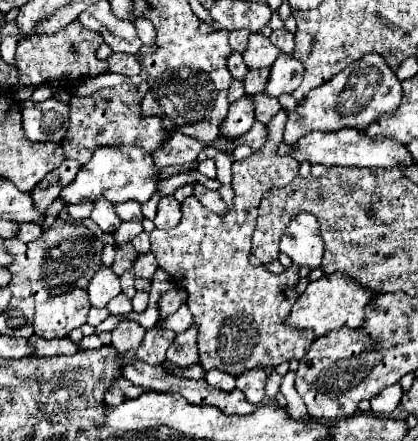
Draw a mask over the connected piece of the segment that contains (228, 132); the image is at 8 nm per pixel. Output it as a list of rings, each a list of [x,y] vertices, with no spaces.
[[[242,97],[230,105],[230,111],[220,125],[220,135],[226,139],[238,139],[250,131],[254,121],[256,119],[254,119],[252,101],[248,97]]]

